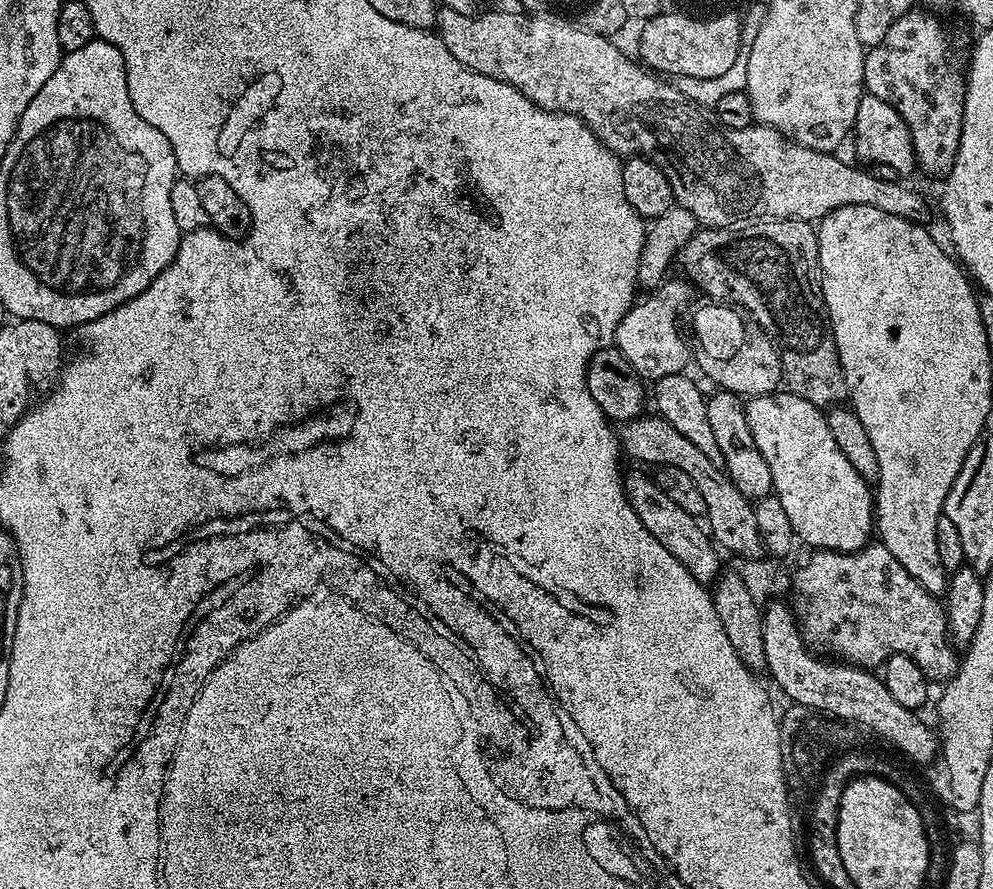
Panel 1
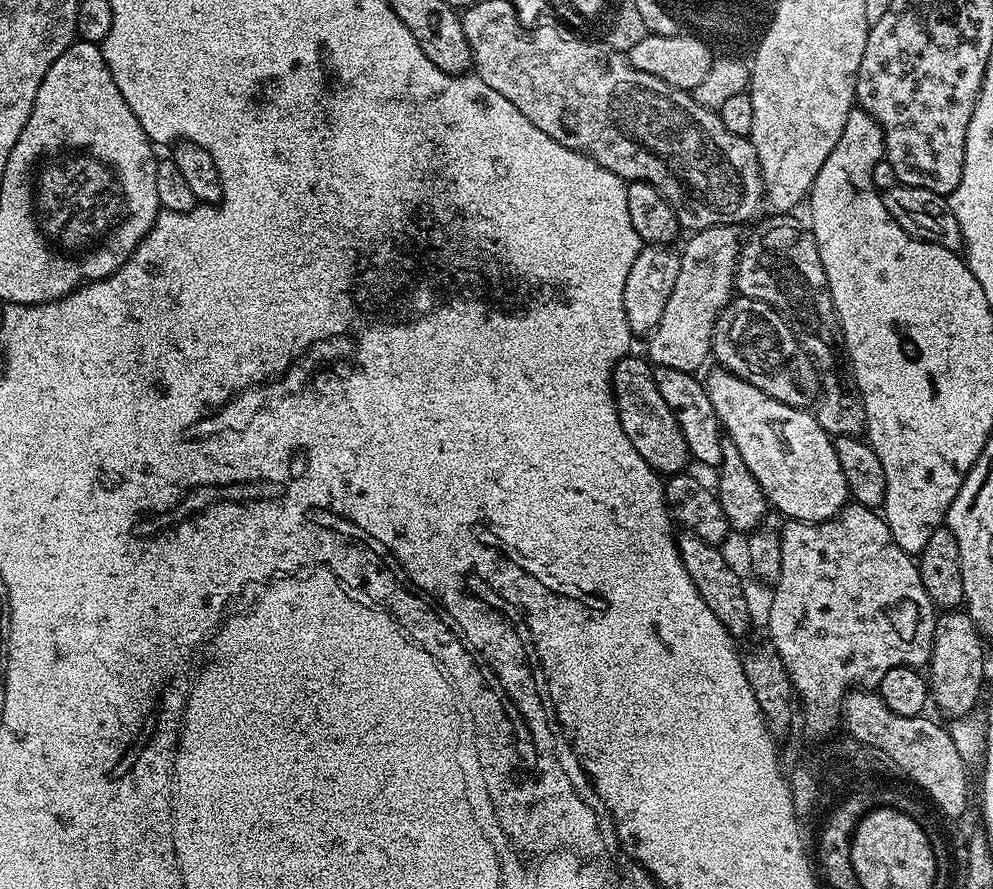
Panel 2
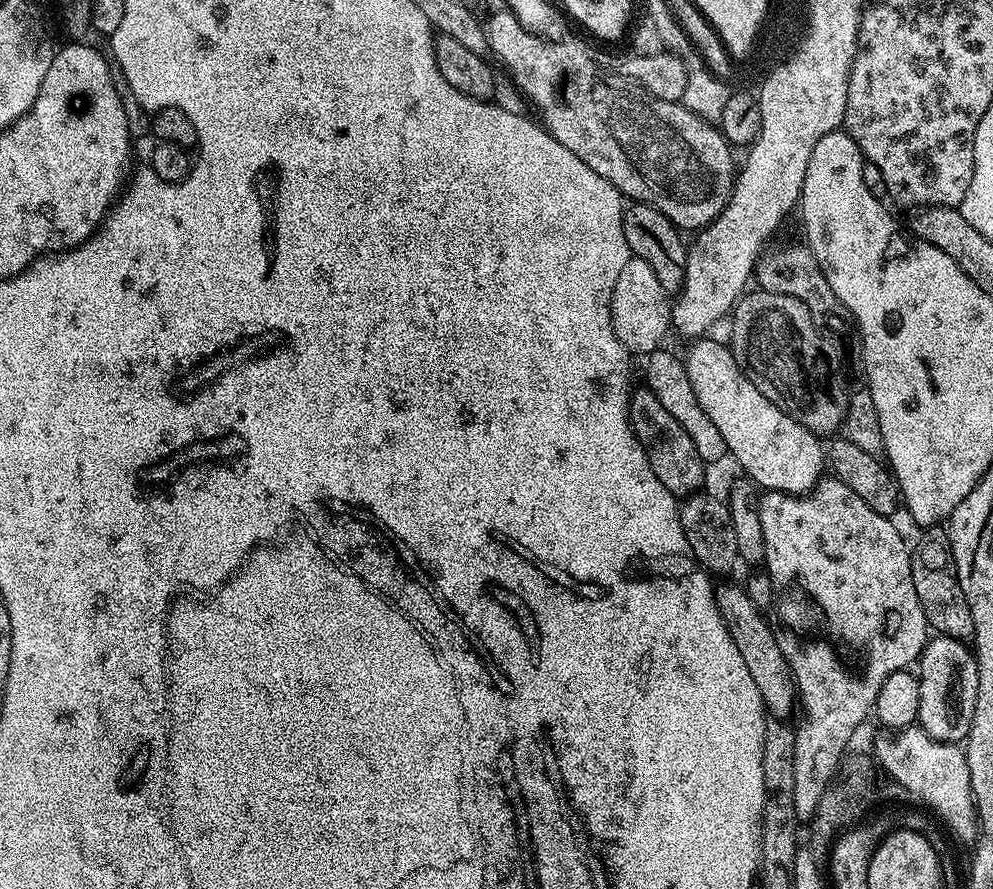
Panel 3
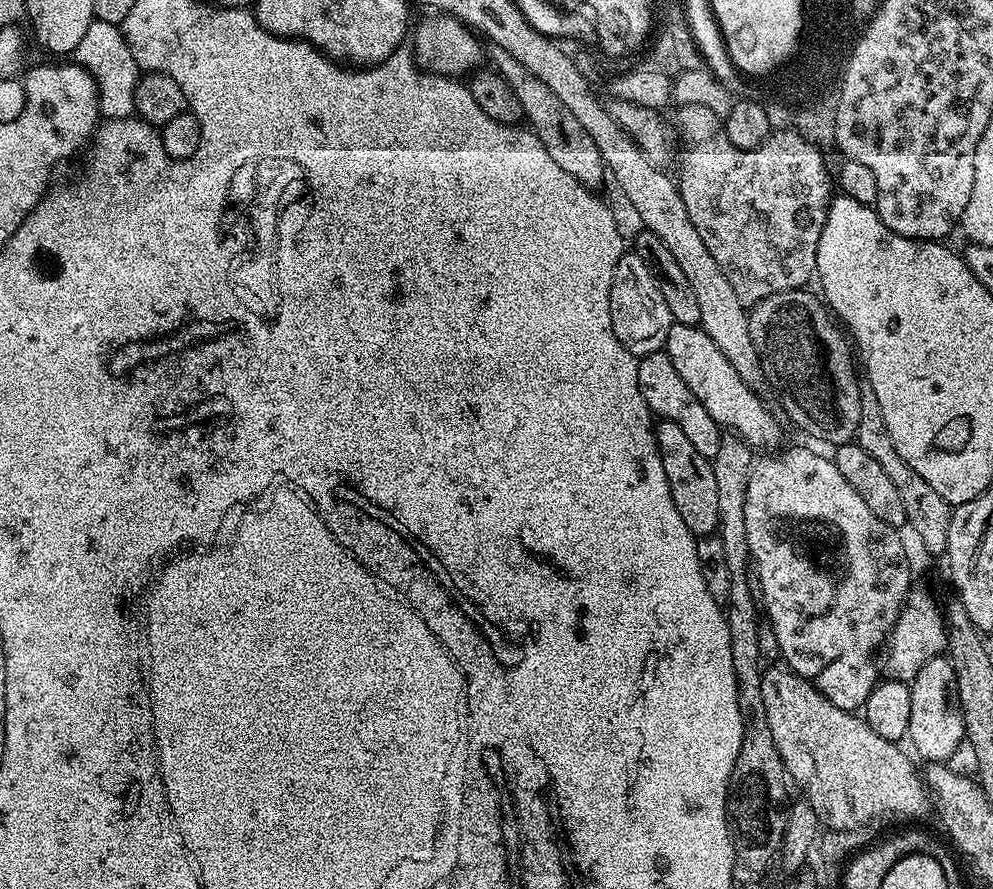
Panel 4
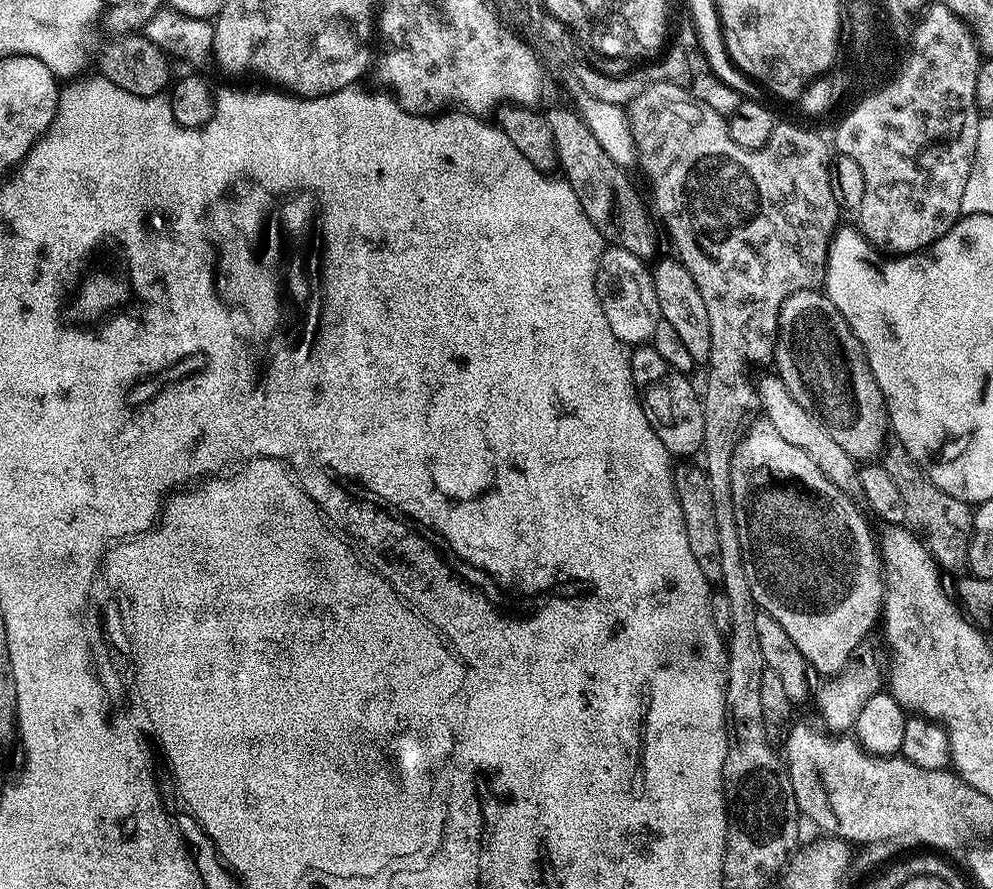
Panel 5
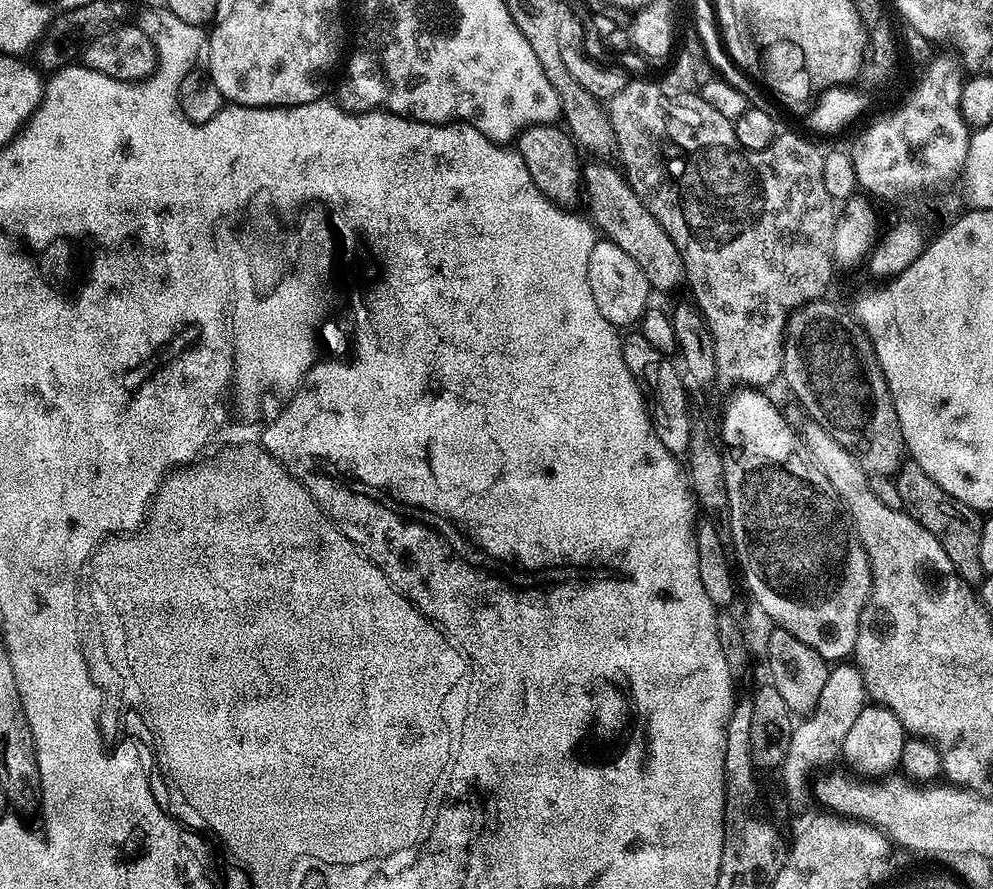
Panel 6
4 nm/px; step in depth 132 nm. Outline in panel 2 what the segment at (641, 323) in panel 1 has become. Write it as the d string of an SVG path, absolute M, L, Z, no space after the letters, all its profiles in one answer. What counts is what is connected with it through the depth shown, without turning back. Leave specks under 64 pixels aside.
M732 226L702 228L691 233L679 249L680 269L674 294L662 310L662 319L647 337L646 356L656 368L673 368L693 374L710 360L712 331L720 313L728 307L736 286L736 259L740 257L742 236Z

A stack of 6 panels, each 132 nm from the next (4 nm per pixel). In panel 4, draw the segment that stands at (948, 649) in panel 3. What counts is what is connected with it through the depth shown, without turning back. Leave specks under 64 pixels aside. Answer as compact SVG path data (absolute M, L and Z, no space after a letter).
M941 654L926 662L910 681L910 726L906 737L907 743L912 743L911 751L924 759L924 762L948 762L951 756L965 743L964 711L958 698L958 682L954 674L954 666L947 655Z

